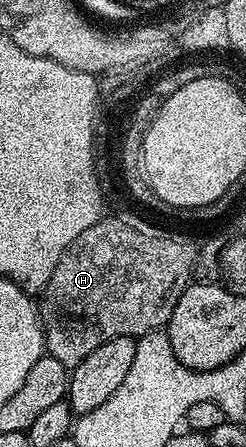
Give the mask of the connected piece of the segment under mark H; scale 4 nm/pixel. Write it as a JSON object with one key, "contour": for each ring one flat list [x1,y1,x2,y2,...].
{"contour":[[132,213,126,214,125,217,108,216,101,216,100,221,94,223,94,227,82,231,82,235,78,235,76,242,64,252,58,267,54,267,54,275,50,279,50,283,42,291,44,302,41,300,38,305,40,326,44,328,44,348,47,356,58,359,58,363,62,363,66,367,75,367,78,363,82,363,82,359,86,359,86,355,90,355,90,351,94,351,94,347,98,347,103,341,109,341,115,337,135,337,139,339,146,333,163,330,168,324,178,299,187,291,194,277,197,246,192,245,190,238,183,237,180,233,171,233,168,229,159,229,158,226,151,225,150,222,143,221,142,218,135,217]]}

